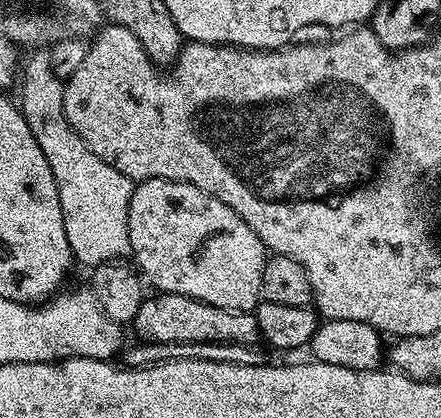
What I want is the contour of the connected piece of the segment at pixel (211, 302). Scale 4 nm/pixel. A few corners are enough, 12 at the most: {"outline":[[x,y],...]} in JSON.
{"outline":[[138,181],[129,242],[159,292],[254,312],[269,255],[197,186]]}

